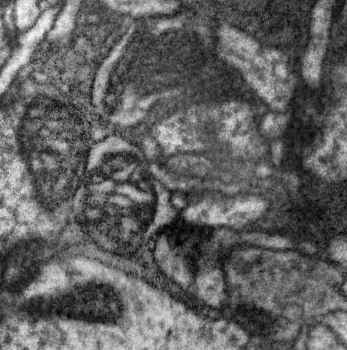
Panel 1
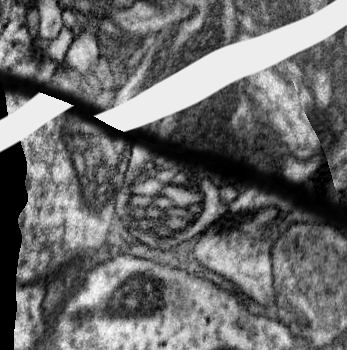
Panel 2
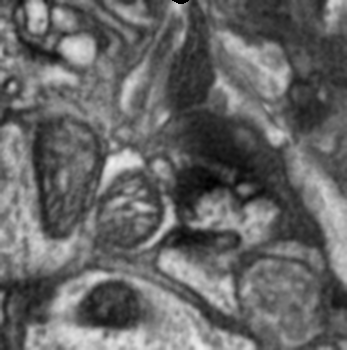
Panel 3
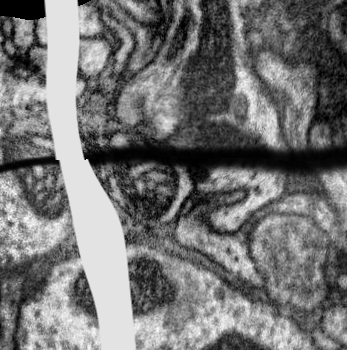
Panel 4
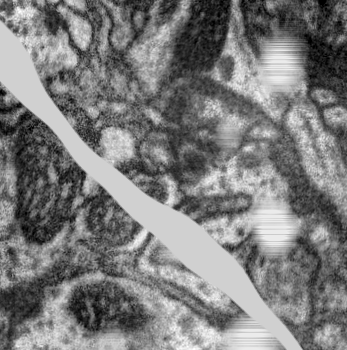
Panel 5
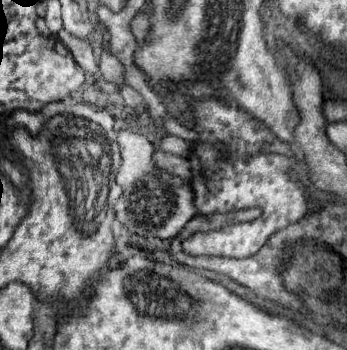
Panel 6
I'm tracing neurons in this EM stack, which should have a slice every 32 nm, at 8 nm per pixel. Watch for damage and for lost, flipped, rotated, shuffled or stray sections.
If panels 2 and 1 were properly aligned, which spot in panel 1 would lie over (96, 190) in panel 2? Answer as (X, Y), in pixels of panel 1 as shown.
(52, 193)

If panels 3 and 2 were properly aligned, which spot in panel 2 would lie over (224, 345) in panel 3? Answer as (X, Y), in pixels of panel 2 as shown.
(259, 335)

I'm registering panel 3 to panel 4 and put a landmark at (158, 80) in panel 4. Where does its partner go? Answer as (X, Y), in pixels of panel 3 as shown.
(153, 75)

